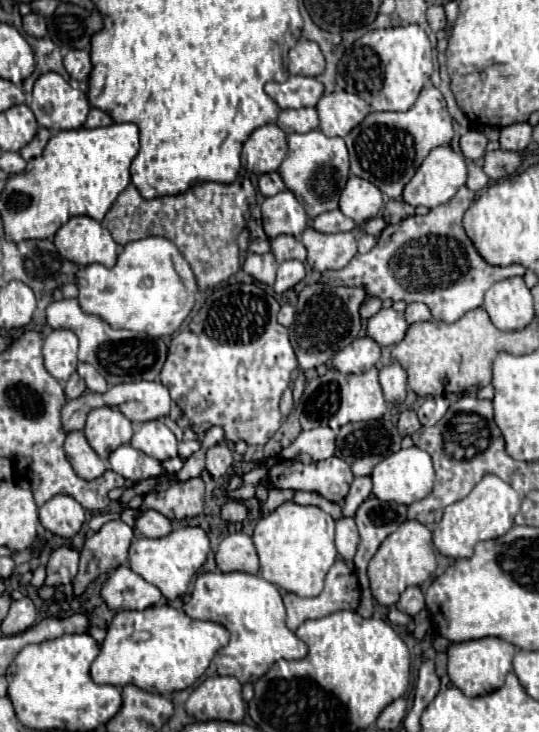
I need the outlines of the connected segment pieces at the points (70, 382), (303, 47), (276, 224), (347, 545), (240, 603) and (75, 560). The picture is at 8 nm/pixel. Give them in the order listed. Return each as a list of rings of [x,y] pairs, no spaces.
[[[73,373],[73,375],[67,379],[67,383],[65,383],[65,395],[67,395],[67,399],[77,399],[77,397],[81,397],[85,391],[87,391],[85,381],[83,381],[77,373]]]
[[[299,39],[297,45],[289,51],[289,61],[287,61],[287,71],[289,75],[307,75],[307,77],[317,77],[325,69],[325,59],[315,41],[309,39]]]
[[[281,191],[273,197],[267,197],[261,205],[263,211],[263,229],[269,239],[277,235],[299,237],[307,227],[305,207],[295,199],[291,191]]]
[[[341,517],[335,521],[335,547],[339,555],[351,563],[357,551],[357,527],[353,517]]]
[[[221,571],[201,573],[183,611],[191,619],[221,623],[231,633],[229,643],[217,651],[213,661],[219,675],[231,675],[241,683],[255,683],[279,659],[291,661],[307,655],[307,645],[285,625],[285,607],[279,589],[261,575]]]
[[[61,547],[57,551],[53,551],[53,555],[49,557],[47,563],[47,577],[45,577],[45,585],[49,587],[61,587],[61,585],[69,585],[73,581],[73,577],[77,575],[77,567],[79,567],[79,553],[71,547]]]

